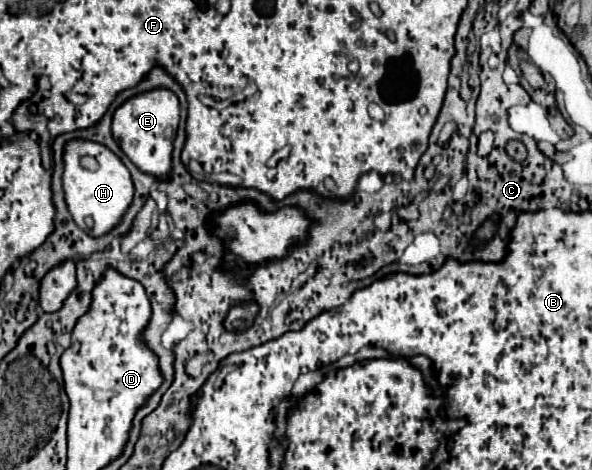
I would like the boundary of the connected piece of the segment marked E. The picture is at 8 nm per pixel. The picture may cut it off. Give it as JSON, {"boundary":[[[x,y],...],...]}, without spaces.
{"boundary":[[[165,87],[151,89],[139,95],[133,95],[125,103],[121,103],[113,113],[111,133],[117,145],[123,149],[123,153],[143,171],[149,175],[155,175],[159,179],[165,179],[169,173],[171,163],[171,151],[173,151],[173,137],[169,135],[177,131],[179,125],[179,101],[177,95]]]}

